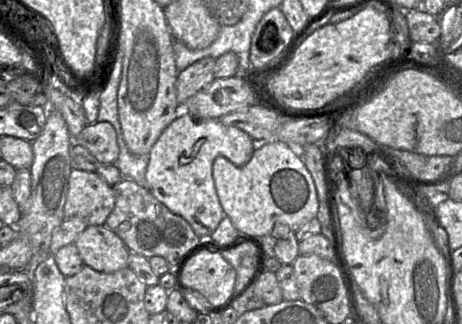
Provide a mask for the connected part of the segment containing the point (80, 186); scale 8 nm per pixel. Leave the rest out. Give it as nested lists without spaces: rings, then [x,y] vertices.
[[[73,168],[64,204],[64,218],[82,217],[87,225],[103,225],[114,208],[110,186],[96,171]]]

